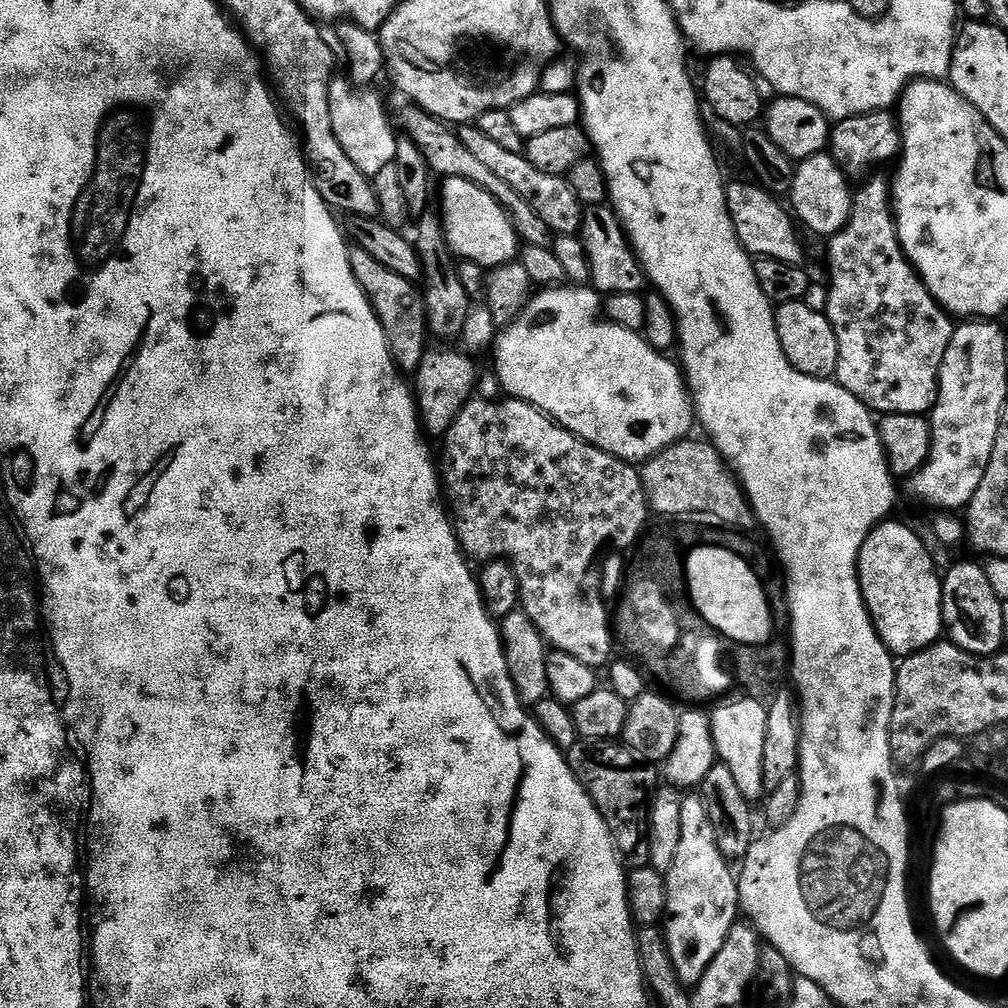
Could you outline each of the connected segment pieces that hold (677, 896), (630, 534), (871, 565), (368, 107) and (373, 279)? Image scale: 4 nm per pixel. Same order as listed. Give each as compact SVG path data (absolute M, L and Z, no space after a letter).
M700 794L685 795L682 802L682 839L674 866L670 866L666 874L668 901L662 931L674 968L686 986L696 985L702 974L706 974L706 966L714 962L714 954L722 950L726 934L730 934L741 915L740 881L731 866L730 860L719 849L705 797Z
M473 398L469 400L465 408L458 414L458 418L454 418L450 430L444 433L442 443L444 443L442 488L446 493L446 504L450 509L452 526L456 529L456 541L464 549L465 557L471 558L473 561L475 561L474 559L480 560L479 562L507 560L508 565L518 574L520 608L530 618L530 622L534 622L534 626L538 626L538 630L544 635L549 645L555 651L570 654L570 658L578 658L578 662L586 662L586 666L597 670L603 669L613 659L614 628L610 623L610 608L608 612L607 606L604 605L604 592L600 589L600 572L596 569L596 559L599 558L600 552L606 551L607 548L630 547L629 549L631 549L641 539L650 520L650 509L648 495L644 492L644 483L640 480L640 472L632 469L635 467L629 461L619 460L616 456L603 452L598 446L578 438L572 432L567 432L552 417L544 415L539 408L527 404L525 400L515 398L499 400Z
M881 522L873 528L858 554L856 573L860 579L864 605L868 607L872 625L880 635L880 641L888 647L893 657L903 658L937 643L945 631L940 589L942 576L939 571L936 573L936 564L932 561L931 554L924 549L923 542L906 525L892 523Z
M333 79L330 86L330 126L334 126L334 138L346 150L346 158L362 170L362 174L374 178L386 170L386 166L396 162L397 129L388 121L388 112L384 109L384 100L376 90L356 87L351 79Z
M349 247L348 261L352 264L354 278L358 278L358 286L362 286L376 311L376 317L380 319L396 367L404 374L415 373L422 366L422 358L430 350L428 311L424 308L423 291L413 281L402 278L402 274L394 274L394 270L382 266L382 262L377 262L368 251L361 248Z

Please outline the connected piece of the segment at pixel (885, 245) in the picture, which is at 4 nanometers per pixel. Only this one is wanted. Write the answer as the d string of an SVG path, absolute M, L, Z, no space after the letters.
M875 176L865 179L862 184L864 189L855 193L848 225L827 241L826 315L838 338L838 366L834 379L867 404L873 413L924 416L936 402L940 366L954 331L954 320L932 299L915 268L908 263L896 233L889 181Z

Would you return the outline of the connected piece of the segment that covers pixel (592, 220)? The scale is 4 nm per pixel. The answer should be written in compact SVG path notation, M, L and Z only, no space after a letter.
M607 203L587 205L578 235L586 250L586 258L590 262L592 271L590 284L595 291L608 296L645 291L644 268L636 257L635 248L628 241L628 234L624 231L624 225L617 216L615 208Z

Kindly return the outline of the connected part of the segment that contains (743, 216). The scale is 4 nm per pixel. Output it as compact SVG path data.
M749 182L749 184L729 183L727 190L730 218L734 222L734 230L738 234L738 238L749 256L777 260L787 264L803 265L805 263L804 244L800 241L801 229L798 227L793 213L785 205L784 209L780 205L783 203L777 197L764 191L755 182Z

